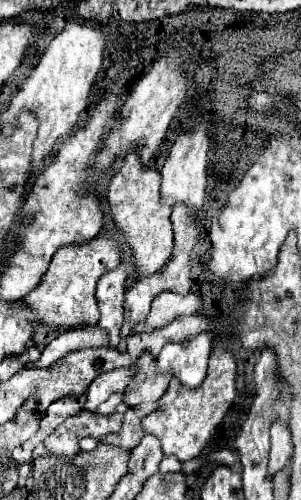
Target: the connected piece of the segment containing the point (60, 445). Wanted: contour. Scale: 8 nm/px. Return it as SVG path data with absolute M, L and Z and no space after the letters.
M78 412L70 416L60 428L56 428L46 440L46 448L54 456L76 456L78 440L84 436L92 436L100 440L110 432L118 432L122 424L122 414L92 414L92 412Z

